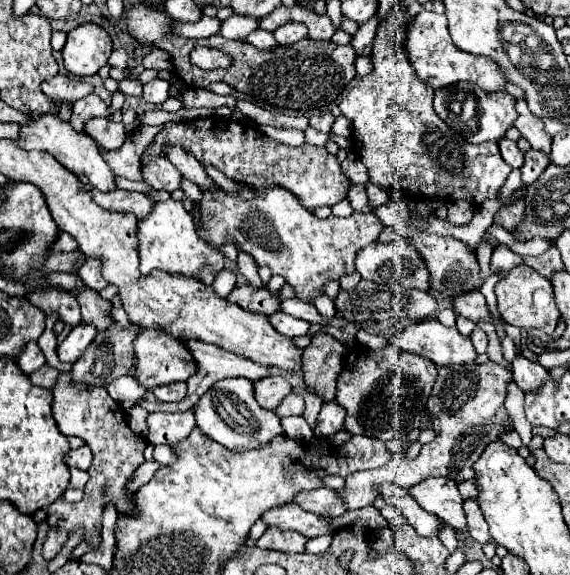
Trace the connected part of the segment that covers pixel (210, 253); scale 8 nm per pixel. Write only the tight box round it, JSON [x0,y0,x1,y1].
[137,199,225,285]

